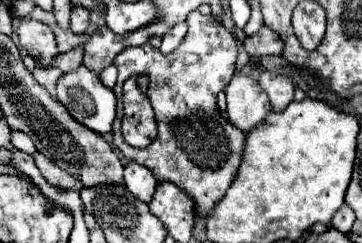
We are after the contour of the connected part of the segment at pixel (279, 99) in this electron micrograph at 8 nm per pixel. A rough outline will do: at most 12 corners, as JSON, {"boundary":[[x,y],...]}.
{"boundary":[[263,71],[259,85],[273,111],[293,101],[293,81],[277,71]]}

